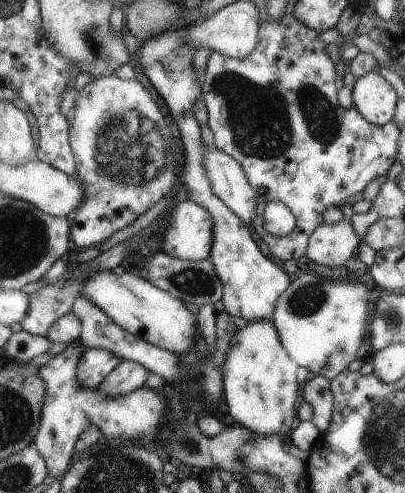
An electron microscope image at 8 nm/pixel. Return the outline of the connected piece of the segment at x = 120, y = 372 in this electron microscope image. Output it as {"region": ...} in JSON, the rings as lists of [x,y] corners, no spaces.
{"region":[[[131,360],[120,362],[104,377],[98,385],[98,391],[105,396],[118,396],[143,386],[147,379],[147,370],[140,363]]]}

